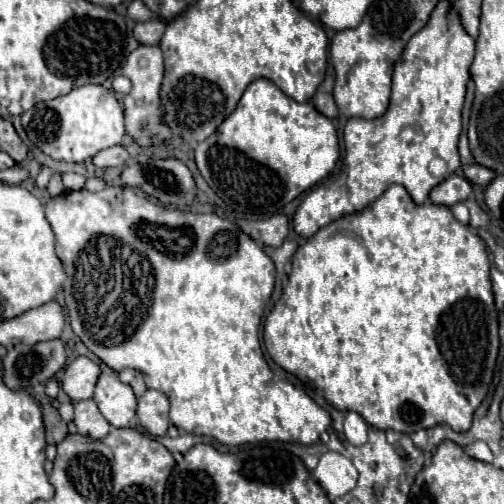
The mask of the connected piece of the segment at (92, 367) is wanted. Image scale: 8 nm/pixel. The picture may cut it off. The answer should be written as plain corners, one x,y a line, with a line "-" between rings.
78,357
66,367
62,389
72,401
90,399
94,393
98,375
100,375
100,367
96,363
92,363
88,357

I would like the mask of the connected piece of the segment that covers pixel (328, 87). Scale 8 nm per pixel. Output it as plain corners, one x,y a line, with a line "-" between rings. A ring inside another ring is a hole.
328,75
328,77
324,79
324,83
318,87
318,91
316,91
314,99
312,99
312,101
314,101
314,107
316,107
322,115
326,115
328,119
334,119
334,117
338,115
338,107
336,107
336,103
334,103
332,89
334,89
334,77

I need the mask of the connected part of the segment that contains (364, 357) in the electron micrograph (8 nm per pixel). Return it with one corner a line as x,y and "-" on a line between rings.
392,185
364,211
346,215
320,229
302,247
298,247
290,261
292,270
288,274
288,282
284,286
282,297
278,299
264,323
264,345
274,363
298,377
308,389
314,389
318,395
322,395
334,409
356,411
364,417
368,425
376,429
392,429
406,435
412,435
420,429
430,429
434,425
450,425
454,431
470,429
476,407
488,395
488,387
494,375
500,349
498,311
494,307
486,243
478,235
474,235
470,225
456,221
452,211
444,205
412,203
408,191
402,185

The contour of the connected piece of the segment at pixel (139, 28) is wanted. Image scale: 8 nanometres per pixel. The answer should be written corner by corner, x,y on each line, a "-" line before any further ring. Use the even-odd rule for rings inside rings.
152,19
152,21
146,21
146,23
136,23
134,37
142,45
158,45
162,35
164,35
164,29
166,29
166,25
158,19

